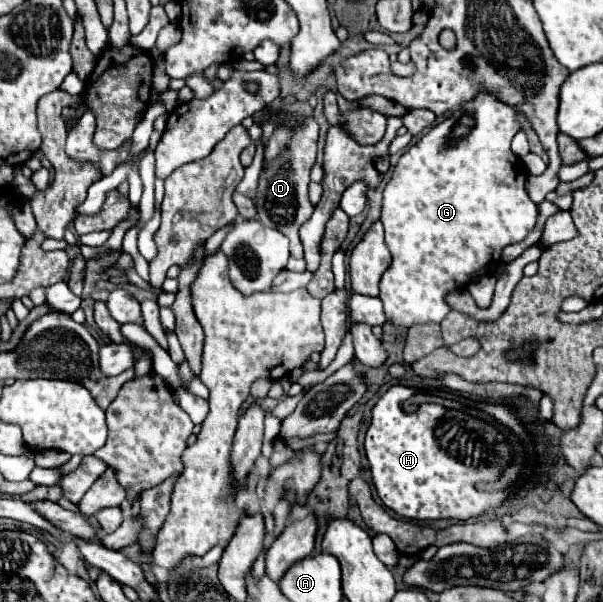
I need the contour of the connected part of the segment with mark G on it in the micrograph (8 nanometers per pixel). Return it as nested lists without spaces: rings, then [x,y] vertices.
[[[480,89],[472,101],[410,145],[396,163],[392,179],[384,187],[380,217],[386,229],[386,245],[392,253],[392,265],[380,281],[380,299],[388,321],[396,327],[410,329],[418,323],[440,323],[450,313],[444,297],[458,289],[456,279],[472,281],[482,275],[494,275],[502,249],[522,241],[532,231],[538,209],[524,187],[528,171],[510,151],[510,141],[520,129],[516,107],[502,103],[488,89]]]

